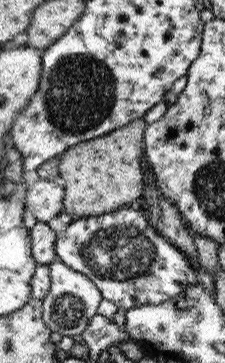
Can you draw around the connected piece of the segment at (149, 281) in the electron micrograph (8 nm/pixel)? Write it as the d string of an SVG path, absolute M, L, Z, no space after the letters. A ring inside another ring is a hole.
M134 202L101 216L75 218L55 242L56 255L63 264L85 275L101 291L105 300L110 300L126 311L141 305L166 303L180 295L187 285L198 282L197 270L194 270L186 254L161 235L160 227L154 228L149 223L149 212L145 212L145 208L140 206Z

